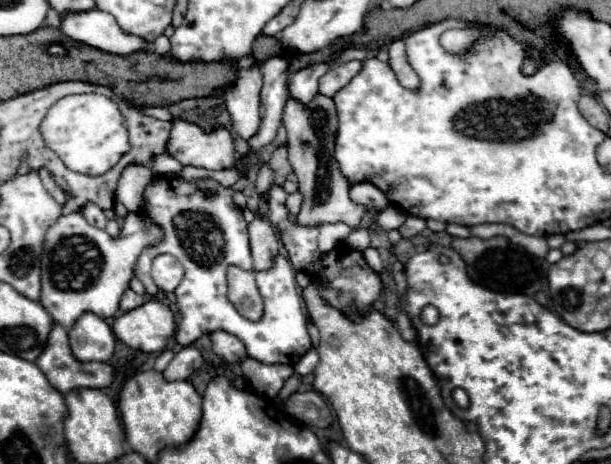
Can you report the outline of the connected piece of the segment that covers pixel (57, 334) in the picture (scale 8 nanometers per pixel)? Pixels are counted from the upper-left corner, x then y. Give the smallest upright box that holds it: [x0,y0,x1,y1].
[37,322,115,394]

